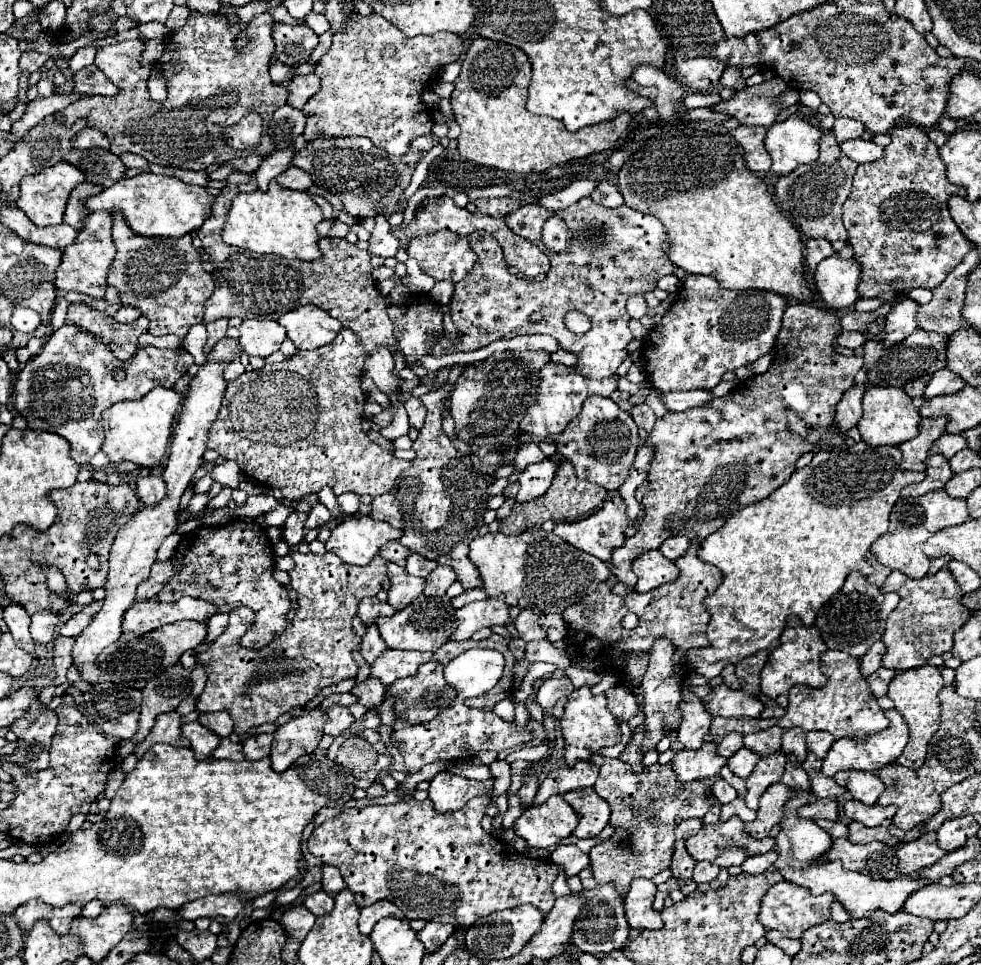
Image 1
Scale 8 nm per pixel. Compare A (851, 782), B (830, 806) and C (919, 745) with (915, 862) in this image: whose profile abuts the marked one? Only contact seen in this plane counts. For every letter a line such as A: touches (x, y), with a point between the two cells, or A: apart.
A: apart
B: apart
C: apart

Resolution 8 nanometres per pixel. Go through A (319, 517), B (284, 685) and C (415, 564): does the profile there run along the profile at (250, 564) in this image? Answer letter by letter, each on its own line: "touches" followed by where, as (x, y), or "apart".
A: apart
B: touches (251, 626)
C: apart

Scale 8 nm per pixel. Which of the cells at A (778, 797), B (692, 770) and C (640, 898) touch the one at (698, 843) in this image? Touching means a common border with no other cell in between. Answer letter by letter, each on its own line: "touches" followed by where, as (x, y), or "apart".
A: touches (752, 835)
B: apart
C: apart

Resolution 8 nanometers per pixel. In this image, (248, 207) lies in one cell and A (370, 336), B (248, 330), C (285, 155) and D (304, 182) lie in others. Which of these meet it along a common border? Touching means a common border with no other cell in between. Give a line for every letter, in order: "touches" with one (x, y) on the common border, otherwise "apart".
A: touches (257, 252)
B: apart
C: touches (267, 186)
D: touches (289, 188)

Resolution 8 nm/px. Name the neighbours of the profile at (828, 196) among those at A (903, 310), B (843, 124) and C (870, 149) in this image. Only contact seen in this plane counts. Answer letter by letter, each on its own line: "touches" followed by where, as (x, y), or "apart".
A: apart
B: touches (834, 137)
C: touches (847, 155)

